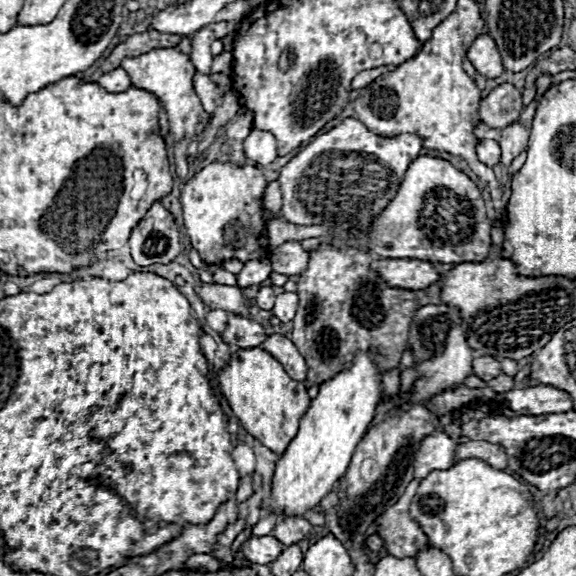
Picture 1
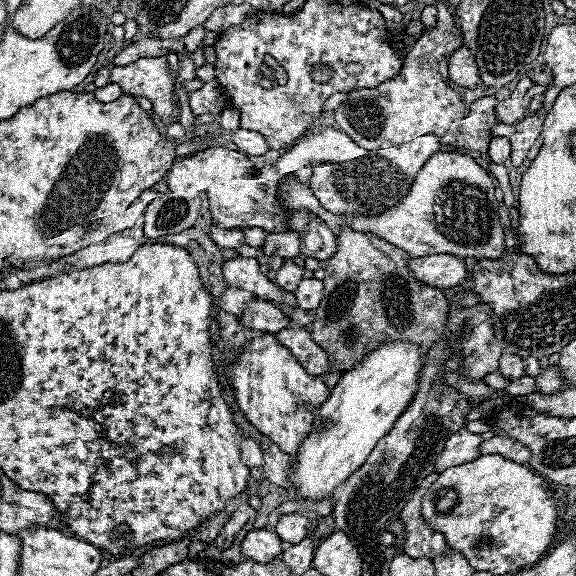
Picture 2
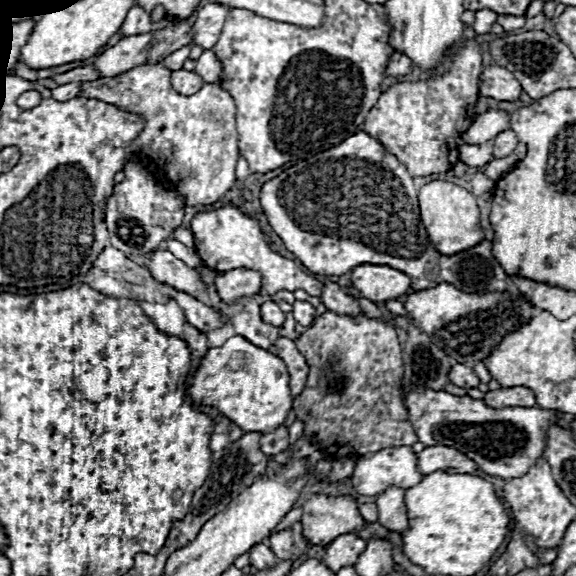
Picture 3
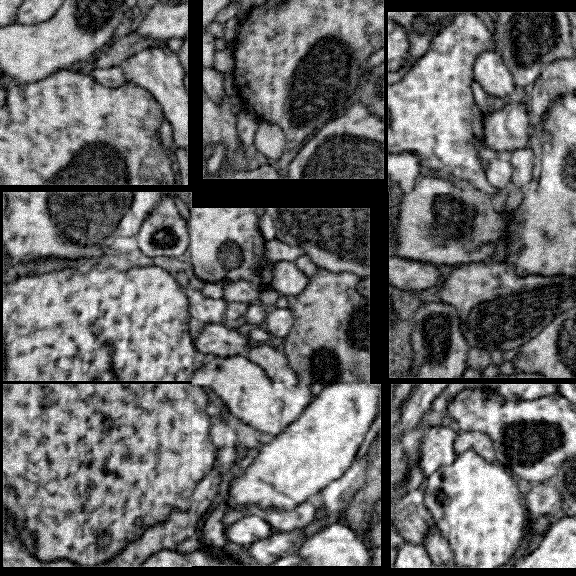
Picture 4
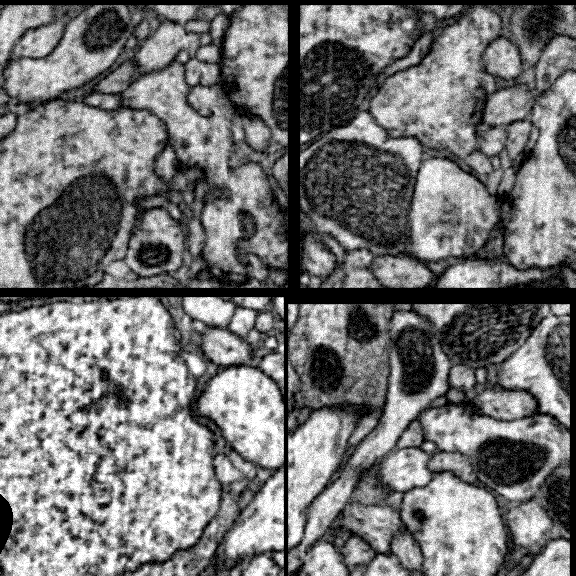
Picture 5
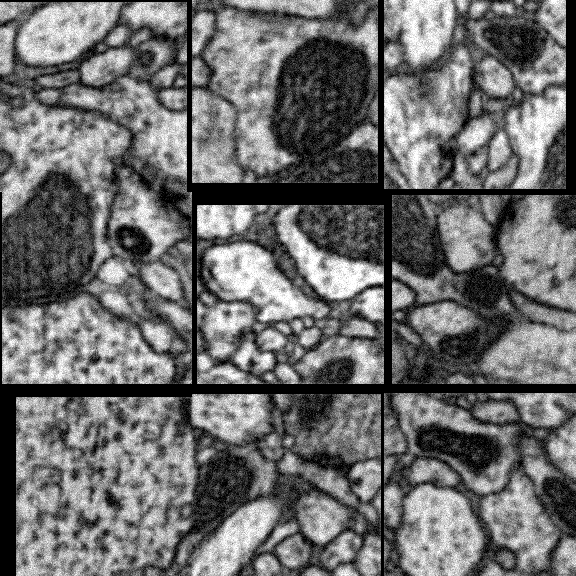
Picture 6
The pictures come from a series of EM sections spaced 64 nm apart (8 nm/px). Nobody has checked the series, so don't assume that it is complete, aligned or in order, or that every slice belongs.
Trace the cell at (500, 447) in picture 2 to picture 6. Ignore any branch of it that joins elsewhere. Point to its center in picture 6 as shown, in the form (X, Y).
(423, 470)

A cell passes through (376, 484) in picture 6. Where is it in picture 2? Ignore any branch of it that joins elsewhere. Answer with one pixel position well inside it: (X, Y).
(464, 447)

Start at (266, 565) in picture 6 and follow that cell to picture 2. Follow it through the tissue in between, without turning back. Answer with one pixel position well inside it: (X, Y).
(262, 546)

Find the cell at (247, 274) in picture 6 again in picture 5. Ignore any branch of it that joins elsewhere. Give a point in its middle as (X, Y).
(226, 220)

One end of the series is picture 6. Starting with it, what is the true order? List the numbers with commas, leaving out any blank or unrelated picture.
6, 3, 5, 4, 1, 2

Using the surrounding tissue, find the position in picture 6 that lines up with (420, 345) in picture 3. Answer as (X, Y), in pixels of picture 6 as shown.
(426, 351)

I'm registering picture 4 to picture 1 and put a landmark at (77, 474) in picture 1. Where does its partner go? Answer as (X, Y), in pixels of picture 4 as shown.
(90, 458)

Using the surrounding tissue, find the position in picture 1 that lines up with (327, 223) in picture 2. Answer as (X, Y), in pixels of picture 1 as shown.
(295, 234)

